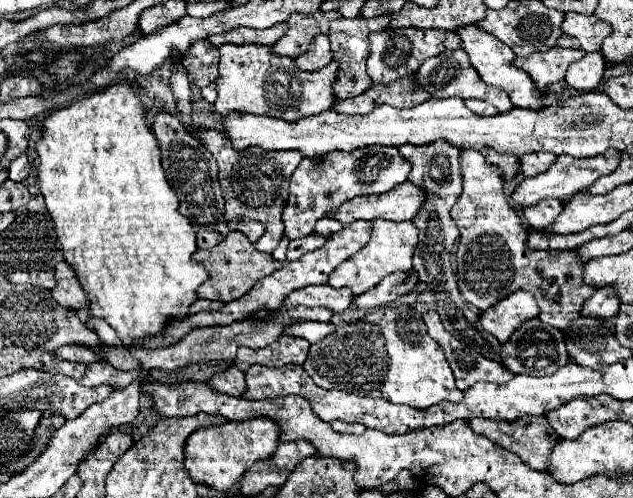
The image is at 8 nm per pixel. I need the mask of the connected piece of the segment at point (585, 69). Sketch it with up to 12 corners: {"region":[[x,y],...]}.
{"region":[[601,51],[569,65],[565,81],[579,91],[593,91],[605,73]]}

